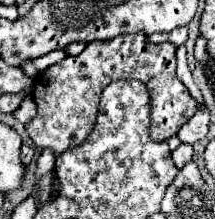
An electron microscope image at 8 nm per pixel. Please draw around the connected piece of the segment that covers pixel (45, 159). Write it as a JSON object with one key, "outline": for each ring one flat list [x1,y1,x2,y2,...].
{"outline":[[41,151,39,155,39,163,37,163,37,179,45,173,49,173,55,165,55,155,51,151]]}

